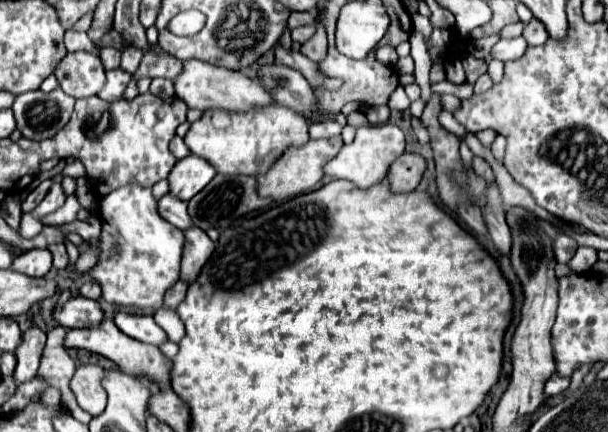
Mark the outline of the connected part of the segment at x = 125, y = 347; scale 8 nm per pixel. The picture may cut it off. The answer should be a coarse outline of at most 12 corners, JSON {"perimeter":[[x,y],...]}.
{"perimeter":[[114,320],[68,330],[66,348],[84,348],[128,374],[168,384],[170,362],[126,336]]}

